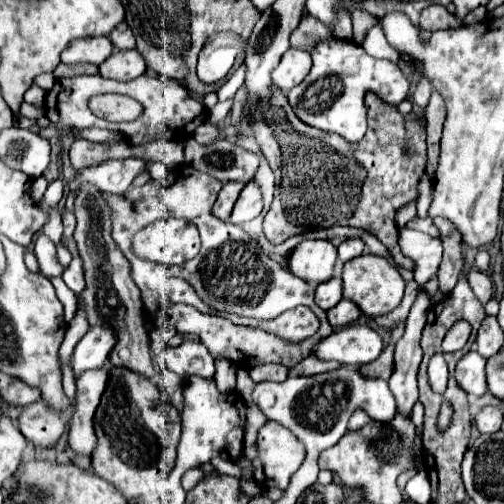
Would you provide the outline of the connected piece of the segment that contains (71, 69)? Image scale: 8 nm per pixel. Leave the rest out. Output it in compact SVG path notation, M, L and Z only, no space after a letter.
M60 63L54 69L54 77L56 79L74 77L74 75L96 75L96 73L98 73L96 65L64 65L64 63Z

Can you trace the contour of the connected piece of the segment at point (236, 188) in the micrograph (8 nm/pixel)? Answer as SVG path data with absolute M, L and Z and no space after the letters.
M226 183L222 187L222 191L218 193L216 203L212 205L212 211L214 211L214 215L218 219L228 219L230 217L232 207L234 207L234 203L236 203L238 193L242 191L242 187L244 187L244 183Z

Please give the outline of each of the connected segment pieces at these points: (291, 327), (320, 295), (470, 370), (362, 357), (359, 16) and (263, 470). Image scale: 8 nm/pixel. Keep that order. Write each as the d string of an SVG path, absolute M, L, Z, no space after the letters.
M294 307L284 311L280 317L270 321L260 321L252 317L240 317L244 325L258 325L270 333L278 333L278 337L286 341L302 341L312 337L318 331L318 317L308 307Z
M330 279L316 287L316 305L324 311L332 309L342 299L342 279Z
M468 351L456 363L456 381L470 397L480 397L488 391L484 367L486 367L486 359L476 351Z
M348 325L320 339L310 355L320 361L338 361L342 365L362 367L372 363L384 349L382 337L368 325Z
M356 9L356 11L352 13L354 41L356 41L356 43L360 43L360 41L362 41L362 37L366 35L366 31L368 31L370 27L374 27L374 25L376 25L376 19L374 19L374 17L370 17L370 13L366 13L366 11L362 11L362 9Z
M268 421L258 433L258 449L260 453L254 459L254 479L262 487L286 489L304 461L302 443L286 427Z

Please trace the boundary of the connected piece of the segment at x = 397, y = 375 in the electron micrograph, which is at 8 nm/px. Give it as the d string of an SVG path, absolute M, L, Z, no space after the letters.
M418 293L418 299L414 301L410 315L406 319L404 337L396 343L394 373L388 379L390 391L398 403L398 413L404 417L410 417L412 407L418 401L416 373L418 373L418 365L422 361L420 333L422 333L422 325L426 325L428 307L430 307L428 297L424 293Z

